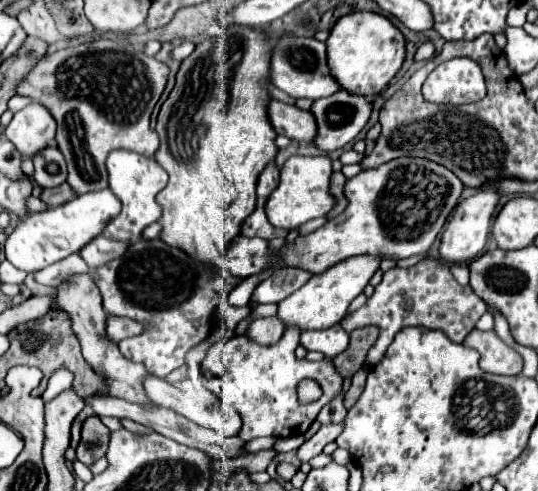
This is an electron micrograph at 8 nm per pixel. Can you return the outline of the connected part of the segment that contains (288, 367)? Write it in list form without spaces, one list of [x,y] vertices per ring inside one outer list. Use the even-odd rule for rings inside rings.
[[[287,328],[283,338],[273,346],[253,344],[245,336],[231,338],[221,346],[223,374],[217,376],[217,384],[211,386],[213,388],[211,392],[239,412],[243,426],[237,436],[243,442],[249,442],[259,436],[281,438],[281,436],[305,434],[307,428],[317,418],[319,410],[343,392],[343,378],[337,372],[335,364],[331,360],[299,362],[295,358],[297,346],[299,346],[299,332],[293,332],[293,328]],[[301,378],[313,378],[321,384],[323,396],[317,402],[305,406],[297,402],[295,386]]]

